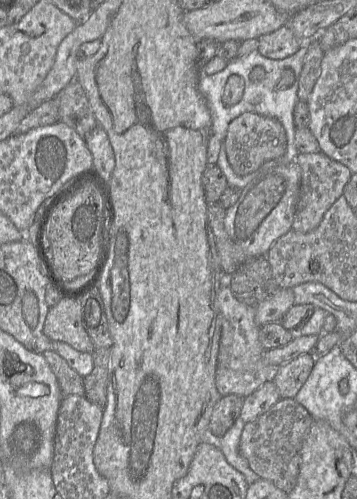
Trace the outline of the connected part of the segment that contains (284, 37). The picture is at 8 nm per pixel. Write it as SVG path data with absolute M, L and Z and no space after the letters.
M287 25L258 38L258 52L266 58L284 59L295 54L301 41Z

